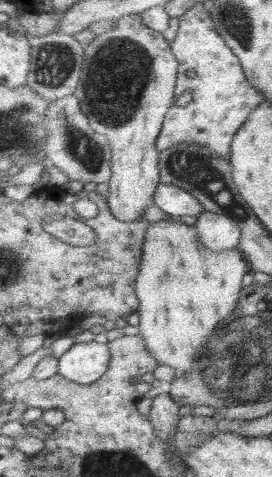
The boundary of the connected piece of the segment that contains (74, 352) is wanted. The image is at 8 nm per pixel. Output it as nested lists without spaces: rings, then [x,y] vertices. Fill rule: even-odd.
[[[92,341],[74,344],[60,358],[60,374],[71,381],[91,385],[108,372],[112,359],[112,348],[109,342]]]

